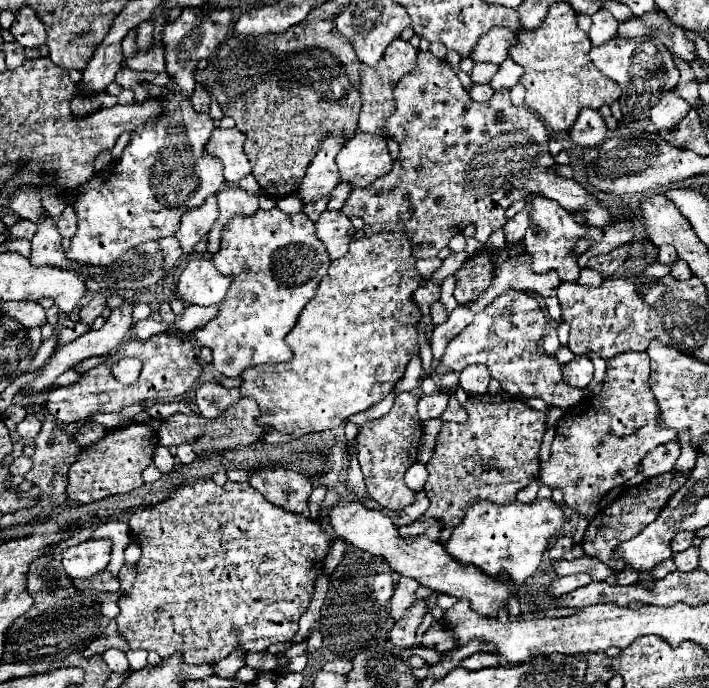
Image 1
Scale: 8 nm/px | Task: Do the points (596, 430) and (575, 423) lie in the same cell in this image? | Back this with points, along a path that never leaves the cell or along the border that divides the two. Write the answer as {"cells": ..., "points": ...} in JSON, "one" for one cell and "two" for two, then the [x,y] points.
{"cells":"one","points":[[586,423]]}

